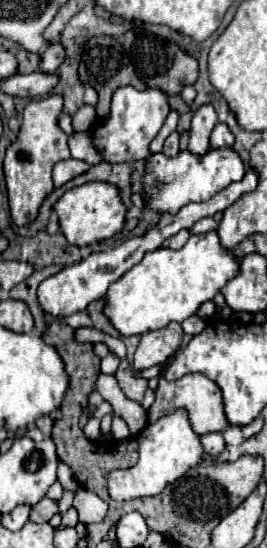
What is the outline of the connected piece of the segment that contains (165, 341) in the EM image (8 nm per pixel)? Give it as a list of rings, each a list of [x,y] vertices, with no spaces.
[[[177,323],[143,335],[134,354],[133,369],[147,369],[163,363],[169,355],[177,353]]]

